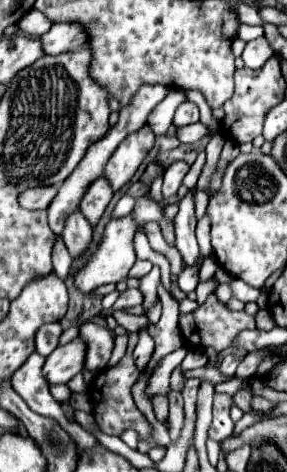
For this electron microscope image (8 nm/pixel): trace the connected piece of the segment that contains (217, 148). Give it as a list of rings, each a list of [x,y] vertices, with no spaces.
[[[212,135],[206,147],[206,163],[202,169],[200,179],[198,179],[198,187],[202,191],[208,189],[208,183],[210,183],[210,175],[217,170],[217,164],[220,157],[220,153],[225,143],[225,138],[222,135]]]

